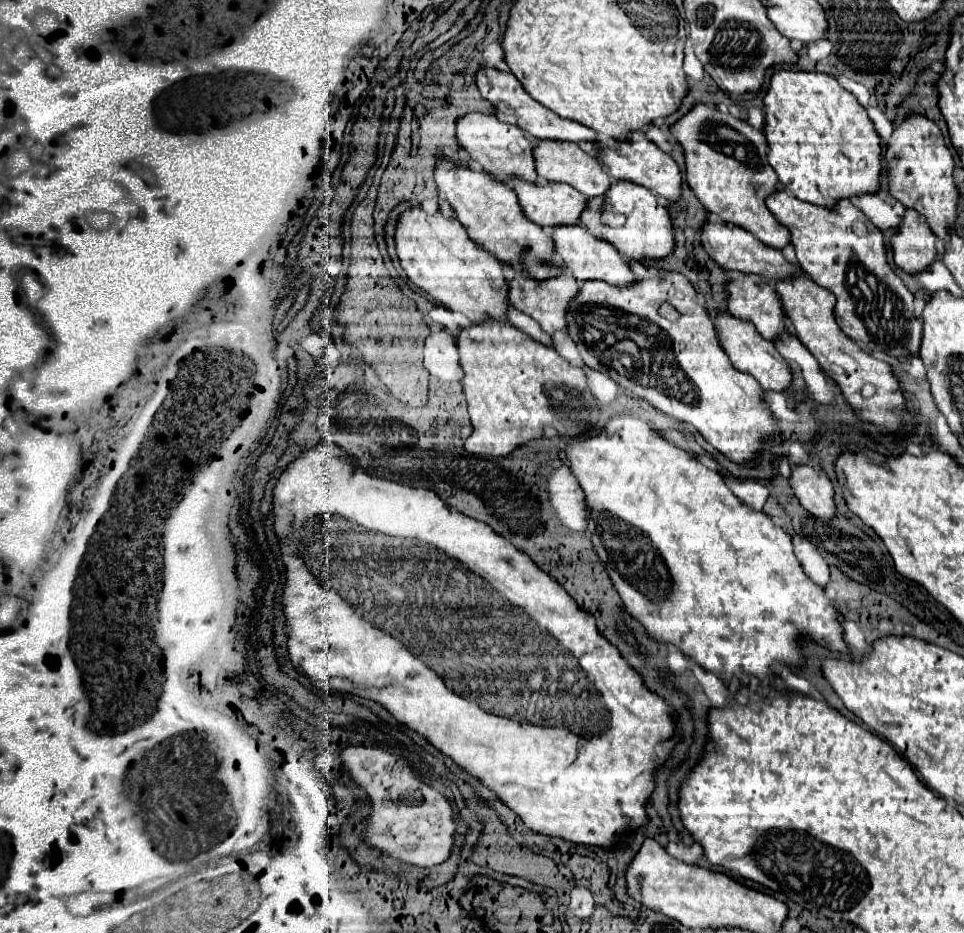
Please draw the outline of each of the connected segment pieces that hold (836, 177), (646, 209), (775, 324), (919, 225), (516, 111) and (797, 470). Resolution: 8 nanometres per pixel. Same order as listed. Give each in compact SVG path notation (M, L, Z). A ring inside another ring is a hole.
M779 69L771 75L763 105L769 165L797 199L831 207L841 197L879 189L881 139L865 109L835 77Z
M617 181L601 195L601 209L597 213L581 213L581 223L589 233L605 237L619 251L623 251L631 261L643 257L665 257L673 249L673 227L667 207L643 185L633 181Z
M743 273L737 281L725 283L725 295L727 311L751 321L769 341L787 331L781 301L775 289L759 275Z
M905 209L899 227L891 235L891 249L895 265L907 273L927 269L937 259L935 235L915 209Z
M483 67L475 73L475 83L477 83L479 93L487 101L491 101L497 111L501 111L503 115L513 115L517 119L517 125L523 131L529 131L537 139L559 139L559 141L575 141L575 143L579 141L595 143L597 141L597 135L593 129L587 129L585 125L579 125L571 119L563 119L551 109L547 109L545 105L541 105L539 101L535 101L533 97L529 97L529 93L521 87L521 83L509 71L497 71L491 67Z
M793 465L789 485L795 499L811 515L823 517L823 519L829 519L835 515L833 485L823 471L819 473L809 465Z

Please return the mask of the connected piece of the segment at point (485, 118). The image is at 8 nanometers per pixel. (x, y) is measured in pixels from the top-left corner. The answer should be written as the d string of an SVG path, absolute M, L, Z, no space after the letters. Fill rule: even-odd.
M467 113L457 119L457 139L459 145L477 161L487 173L495 175L499 181L507 183L511 175L523 177L525 181L535 181L535 165L531 157L533 145L523 137L523 131L517 125L509 125L499 121L495 115L487 113Z

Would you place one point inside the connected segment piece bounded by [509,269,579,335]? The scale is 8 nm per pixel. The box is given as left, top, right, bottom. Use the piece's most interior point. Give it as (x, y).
(546, 301)

